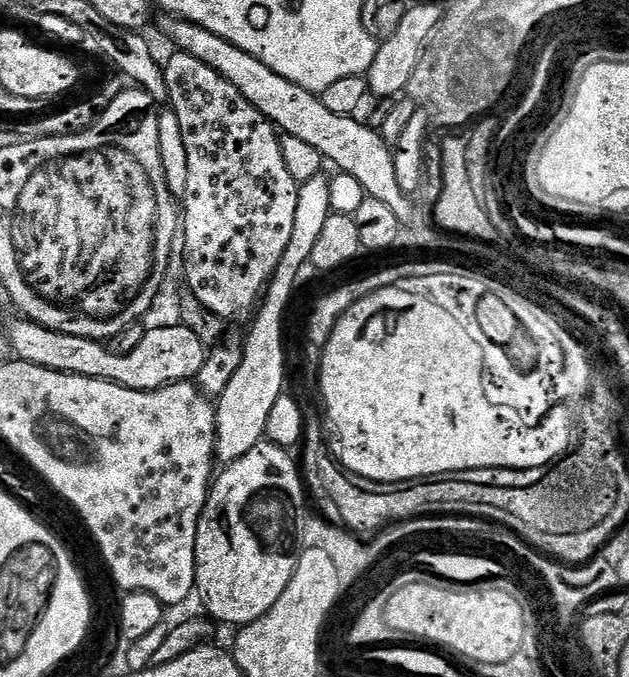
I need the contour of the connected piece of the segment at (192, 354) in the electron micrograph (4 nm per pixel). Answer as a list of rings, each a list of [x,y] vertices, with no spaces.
[[[16,318],[8,328],[6,339],[11,355],[17,360],[25,360],[46,370],[98,378],[143,392],[158,390],[167,384],[191,381],[202,370],[206,355],[206,345],[198,338],[198,334],[194,334],[194,330],[185,328],[181,323],[165,329],[147,329],[142,342],[138,342],[138,346],[130,350],[130,354],[114,354],[107,343],[55,332],[27,318]]]

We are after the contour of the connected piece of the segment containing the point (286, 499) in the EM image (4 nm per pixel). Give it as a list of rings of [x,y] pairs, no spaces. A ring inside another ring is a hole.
[[[261,442],[254,446],[254,450],[249,450],[246,454],[242,454],[242,458],[238,458],[234,463],[227,465],[223,469],[224,473],[221,476],[219,473],[211,485],[208,501],[204,507],[204,513],[200,516],[200,521],[198,522],[198,538],[196,539],[196,588],[198,589],[198,596],[200,592],[205,606],[208,607],[209,614],[207,613],[207,615],[213,621],[221,620],[224,624],[243,626],[254,622],[258,618],[262,618],[262,614],[269,612],[274,606],[274,602],[278,602],[278,598],[282,598],[282,590],[286,590],[286,586],[298,566],[298,558],[306,544],[306,541],[304,541],[304,527],[308,524],[308,504],[310,508],[310,500],[306,495],[306,484],[302,479],[302,472],[298,467],[297,457],[295,460],[292,455],[293,453],[287,448],[280,448],[271,442]]]

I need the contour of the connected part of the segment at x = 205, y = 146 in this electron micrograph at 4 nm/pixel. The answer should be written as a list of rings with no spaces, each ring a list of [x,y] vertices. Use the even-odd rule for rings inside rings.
[[[176,50],[173,56],[169,58],[168,64],[163,65],[166,86],[168,87],[168,100],[170,109],[178,116],[178,123],[182,130],[182,139],[185,142],[187,153],[187,165],[189,167],[189,177],[187,179],[186,192],[182,199],[182,244],[184,240],[184,276],[186,286],[196,295],[198,302],[206,306],[214,314],[218,314],[221,320],[231,322],[235,316],[247,317],[249,313],[257,307],[262,293],[268,286],[276,268],[280,265],[282,254],[286,254],[286,246],[290,246],[290,234],[294,234],[294,214],[298,210],[298,190],[300,185],[296,183],[295,178],[290,174],[290,170],[284,161],[282,146],[280,145],[281,133],[276,125],[271,124],[263,114],[256,109],[246,98],[242,98],[242,92],[234,82],[222,78],[218,70],[206,66],[206,62],[198,62],[190,54]]]

